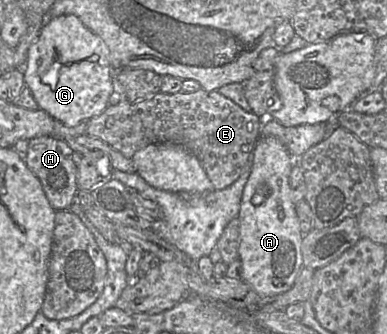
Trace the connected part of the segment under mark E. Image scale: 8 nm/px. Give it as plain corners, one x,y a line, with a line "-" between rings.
200,88
193,93
174,94
160,91
137,102
124,100
108,105
101,114
88,120
86,134
103,140
126,158
132,158
136,151
150,144
181,144
198,158
214,189
224,189
239,178
253,155
260,137
260,119
217,90

